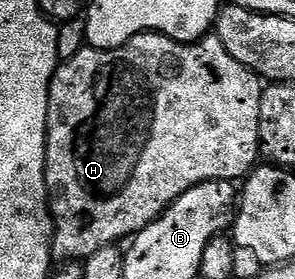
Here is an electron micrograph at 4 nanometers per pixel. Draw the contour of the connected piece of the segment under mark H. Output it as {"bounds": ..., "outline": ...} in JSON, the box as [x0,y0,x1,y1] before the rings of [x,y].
{"bounds":[48,33,265,263],"outline":[[[140,33],[135,39],[127,41],[126,44],[117,49],[93,49],[86,47],[78,55],[67,58],[57,68],[52,80],[50,107],[48,108],[48,196],[54,218],[53,258],[60,263],[76,263],[81,259],[87,259],[90,255],[94,255],[94,251],[98,251],[102,247],[123,242],[123,237],[128,237],[127,239],[135,238],[136,234],[143,231],[147,225],[157,221],[178,198],[186,195],[186,191],[190,191],[190,187],[198,187],[207,181],[231,181],[236,183],[241,179],[247,178],[248,174],[257,168],[258,162],[261,160],[259,157],[262,157],[262,99],[264,98],[264,90],[265,86],[262,84],[261,78],[257,77],[255,71],[245,67],[238,59],[234,59],[234,55],[230,55],[230,51],[226,51],[226,47],[220,42],[220,38],[215,35],[208,35],[195,43],[189,43],[187,41],[175,41],[173,37],[168,37],[165,33]]]}

